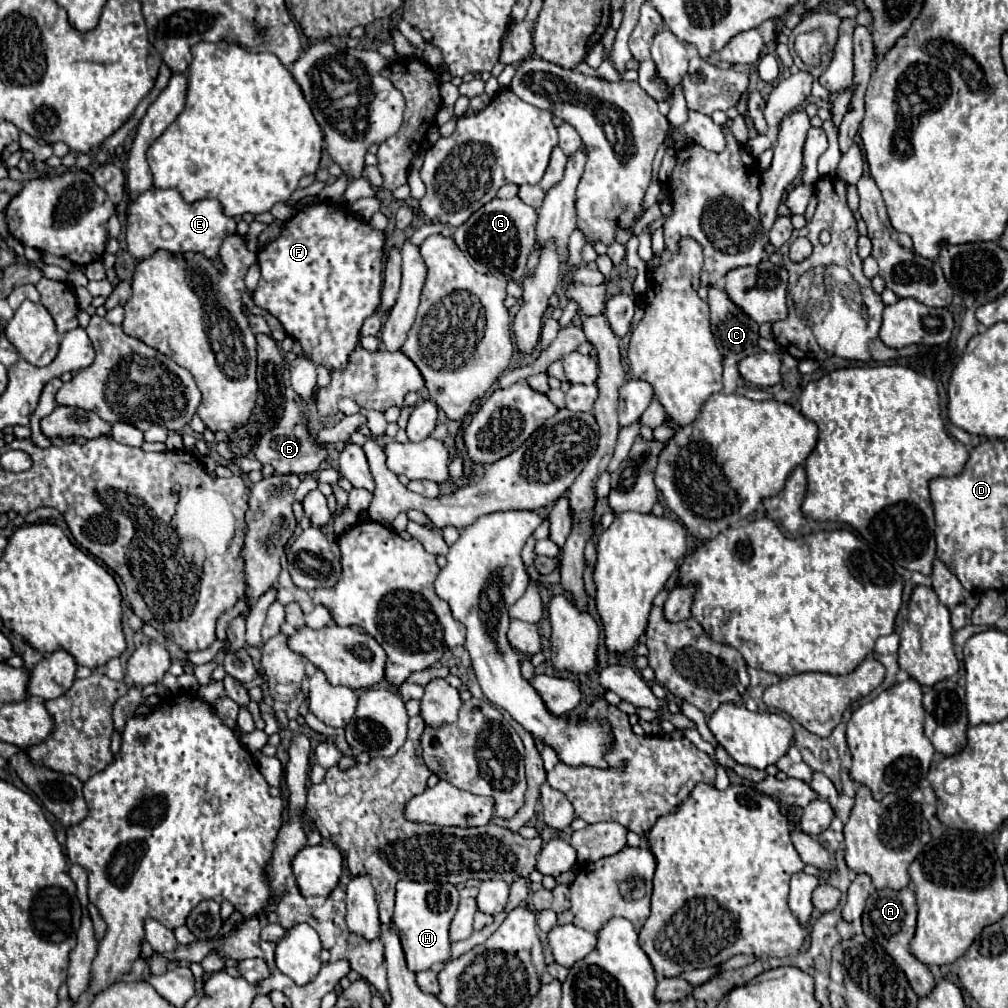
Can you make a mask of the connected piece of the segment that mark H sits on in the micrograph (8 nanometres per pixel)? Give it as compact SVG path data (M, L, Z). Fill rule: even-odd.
M398 881L396 885L396 907L394 907L394 925L400 933L402 949L406 955L408 969L414 973L428 971L436 963L444 963L450 957L450 921L458 909L458 891L454 885L440 883L416 883L416 881Z

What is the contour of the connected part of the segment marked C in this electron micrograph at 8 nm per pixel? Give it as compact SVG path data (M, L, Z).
M708 287L710 327L724 365L736 365L740 359L756 353L760 329L738 305L732 303L728 293L718 287Z

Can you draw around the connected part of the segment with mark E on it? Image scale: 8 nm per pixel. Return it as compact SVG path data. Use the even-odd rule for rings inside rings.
M152 187L152 189L140 193L136 199L128 201L126 243L128 243L128 251L136 259L150 257L156 249L166 249L170 253L196 251L196 253L204 253L206 257L212 257L212 261L216 261L216 265L222 269L222 265L218 263L218 249L220 249L224 237L232 235L232 233L236 233L236 221L232 217L226 217L222 213L222 209L220 209L220 203L212 201L212 199L202 199L202 201L196 201L196 203L186 203L176 189L156 189L156 187Z

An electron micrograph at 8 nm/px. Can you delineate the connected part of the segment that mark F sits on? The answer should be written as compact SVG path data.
M318 201L300 209L286 221L278 239L266 243L256 255L262 277L254 291L254 303L270 311L286 329L286 335L300 341L304 357L314 365L324 365L328 371L344 371L352 351L358 347L362 321L376 313L382 291L382 257L386 233L358 219L348 209Z

